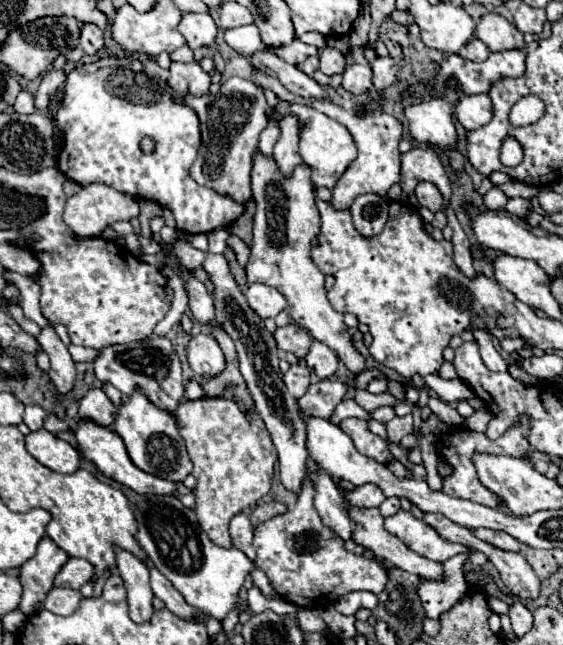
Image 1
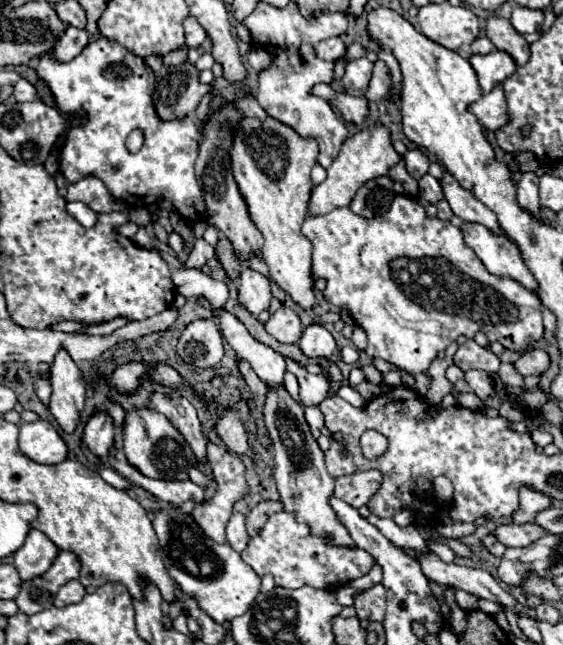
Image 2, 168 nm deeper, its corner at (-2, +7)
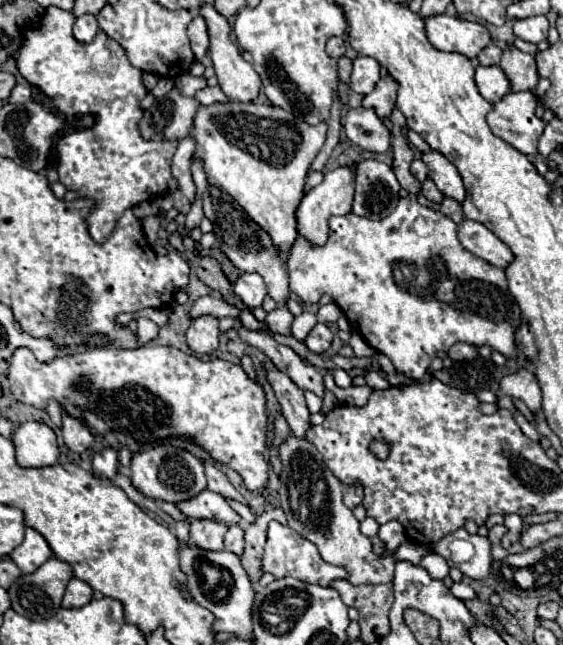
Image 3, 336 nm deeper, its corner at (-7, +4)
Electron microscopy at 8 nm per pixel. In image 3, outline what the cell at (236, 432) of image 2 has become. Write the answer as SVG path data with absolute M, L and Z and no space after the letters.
M139 346L135 350L95 348L61 354L49 362L39 362L29 348L17 348L7 360L7 382L11 394L23 404L45 410L47 402L55 400L67 416L81 420L97 436L121 430L147 446L183 436L201 446L215 462L233 468L243 478L247 490L259 492L267 488L269 466L263 456L267 448L267 398L263 388L249 380L239 364L221 358L201 360L171 346Z

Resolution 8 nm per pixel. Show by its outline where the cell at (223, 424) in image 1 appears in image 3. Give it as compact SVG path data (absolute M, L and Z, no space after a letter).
M191 520L187 546L201 550L223 550L223 536L227 526L217 520Z

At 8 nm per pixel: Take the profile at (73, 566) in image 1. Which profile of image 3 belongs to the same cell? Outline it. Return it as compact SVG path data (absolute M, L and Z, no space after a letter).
M49 558L33 574L21 574L11 584L11 588L7 590L9 598L11 598L11 608L17 614L21 614L25 618L31 618L31 620L45 620L49 616L55 616L57 610L61 608L61 598L63 598L65 588L67 588L71 578L73 578L73 570L71 570L69 564L65 564L57 558Z

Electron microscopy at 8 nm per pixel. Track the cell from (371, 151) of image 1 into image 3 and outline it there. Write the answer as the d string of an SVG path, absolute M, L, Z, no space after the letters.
M343 166L343 168L335 168L331 172L325 174L323 182L319 186L315 186L311 192L307 192L299 206L297 206L297 232L299 236L307 238L313 246L321 246L325 244L327 236L329 236L329 218L331 216L343 216L351 212L351 202L353 202L353 188L355 188L355 174L353 174L353 166Z

